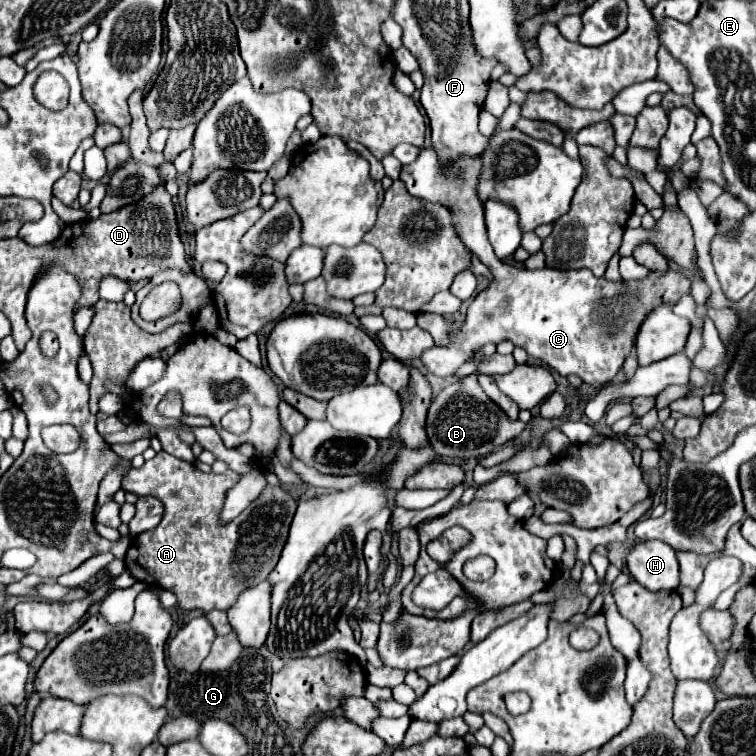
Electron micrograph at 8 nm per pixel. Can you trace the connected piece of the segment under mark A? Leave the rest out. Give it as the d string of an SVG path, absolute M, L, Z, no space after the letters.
M166 451L156 453L154 459L146 461L140 469L130 469L130 473L124 479L124 491L132 491L136 495L152 495L164 503L164 515L162 521L150 529L134 537L128 553L126 553L126 569L138 579L154 587L162 587L172 591L178 597L178 605L182 609L228 609L232 603L236 603L240 591L244 587L252 587L252 583L264 581L272 569L276 567L282 547L288 539L290 521L296 511L296 501L292 495L278 487L278 485L266 485L266 489L232 521L222 523L220 513L226 501L228 489L232 489L240 481L240 475L236 471L226 471L224 475L214 473L202 473L194 465L180 461Z

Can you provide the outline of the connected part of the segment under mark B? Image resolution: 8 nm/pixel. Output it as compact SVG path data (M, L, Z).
M476 375L464 377L460 383L454 383L442 389L428 411L426 433L430 439L432 449L442 457L458 457L458 459L472 459L482 457L488 453L498 451L508 441L516 439L526 425L518 419L512 423L482 391Z

